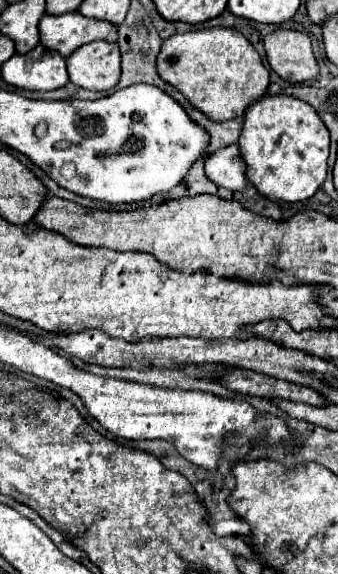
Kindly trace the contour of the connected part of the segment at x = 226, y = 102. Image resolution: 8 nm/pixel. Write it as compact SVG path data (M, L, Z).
M202 29L176 33L162 43L158 55L160 77L212 121L242 117L246 107L266 93L270 75L252 43L234 29Z

